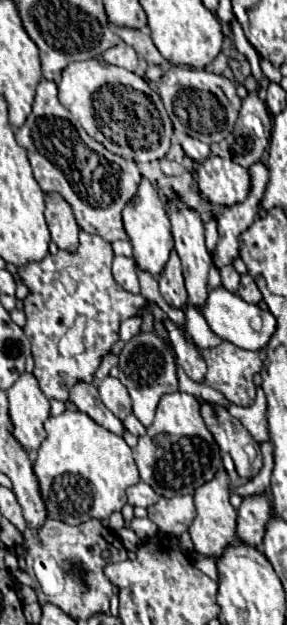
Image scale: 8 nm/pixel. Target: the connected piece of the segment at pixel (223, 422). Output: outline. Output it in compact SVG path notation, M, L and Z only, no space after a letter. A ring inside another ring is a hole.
M201 402L201 414L205 418L205 424L209 428L209 432L215 436L217 444L221 446L223 452L229 452L235 468L239 472L239 476L243 480L251 480L253 476L257 476L257 472L263 466L263 456L259 450L259 444L253 440L253 436L243 428L243 424L233 418L225 406L211 406ZM245 446L253 446L257 456L253 460L249 460Z

